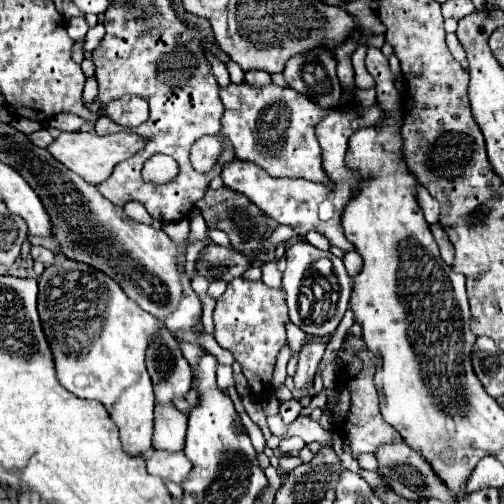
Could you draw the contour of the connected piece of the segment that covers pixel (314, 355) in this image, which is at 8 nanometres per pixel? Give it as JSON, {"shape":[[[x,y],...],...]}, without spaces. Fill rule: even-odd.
{"shape":[[[313,344],[313,346],[305,346],[299,354],[299,364],[297,364],[297,372],[293,376],[293,382],[295,382],[295,388],[303,392],[303,396],[299,400],[303,406],[309,406],[309,402],[311,402],[311,396],[307,392],[307,384],[313,382],[319,362],[323,358],[323,352],[325,352],[325,344]]]}

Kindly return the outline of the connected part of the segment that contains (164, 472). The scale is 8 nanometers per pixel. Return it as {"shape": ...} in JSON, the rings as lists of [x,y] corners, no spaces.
{"shape":[[[153,452],[147,460],[147,470],[153,476],[159,476],[163,480],[171,480],[175,484],[183,484],[183,480],[191,472],[191,462],[183,452],[167,454],[167,452]]]}

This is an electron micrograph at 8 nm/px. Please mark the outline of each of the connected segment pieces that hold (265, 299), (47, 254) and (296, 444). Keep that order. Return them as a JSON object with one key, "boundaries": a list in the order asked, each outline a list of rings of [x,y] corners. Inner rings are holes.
{"boundaries":[[[[243,276],[233,278],[227,284],[223,296],[217,298],[215,312],[215,340],[229,350],[235,360],[241,364],[243,374],[257,398],[265,398],[265,392],[271,390],[271,374],[275,366],[275,358],[281,346],[287,342],[285,336],[285,322],[287,308],[285,308],[285,292],[265,286],[261,280],[245,280]]],[[[33,246],[33,248],[31,248],[31,256],[33,256],[33,260],[39,260],[39,262],[43,262],[45,266],[53,264],[53,258],[55,258],[55,254],[53,254],[51,250],[43,248],[43,246]]],[[[292,437],[284,439],[281,444],[279,444],[279,448],[283,453],[299,452],[305,445],[305,442],[301,438]]]]}

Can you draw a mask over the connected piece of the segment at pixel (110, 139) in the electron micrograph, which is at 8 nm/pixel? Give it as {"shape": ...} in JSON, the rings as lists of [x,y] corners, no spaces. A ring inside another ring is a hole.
{"shape":[[[127,130],[117,132],[117,134],[107,134],[107,136],[99,136],[95,132],[61,132],[61,136],[57,136],[47,150],[61,164],[65,164],[75,174],[83,176],[87,182],[101,184],[103,180],[107,180],[111,176],[115,164],[119,164],[121,160],[127,160],[133,154],[137,154],[147,142],[149,140],[145,136],[139,136],[139,134],[127,132]]]}

